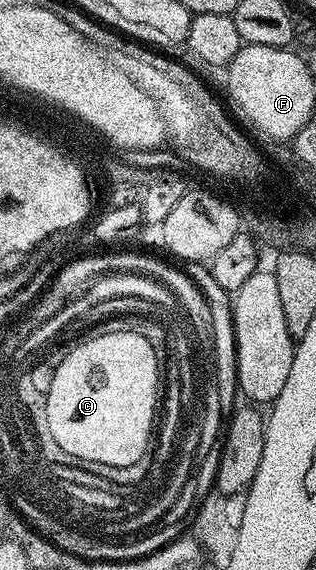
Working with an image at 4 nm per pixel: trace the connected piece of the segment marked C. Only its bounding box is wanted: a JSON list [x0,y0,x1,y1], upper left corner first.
[49,333,159,466]

